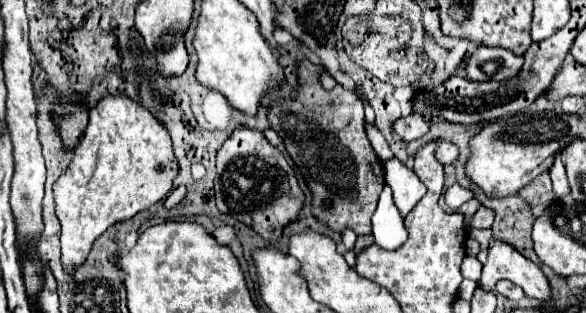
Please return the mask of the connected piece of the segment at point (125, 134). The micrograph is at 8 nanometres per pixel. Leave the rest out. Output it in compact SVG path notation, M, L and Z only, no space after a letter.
M109 95L89 111L89 123L81 145L75 149L75 157L67 173L57 179L53 193L57 205L57 217L61 221L61 261L69 273L85 261L93 241L105 233L111 225L131 219L135 213L155 205L171 191L171 181L177 175L177 161L171 149L169 133L165 127L141 105L121 95Z

